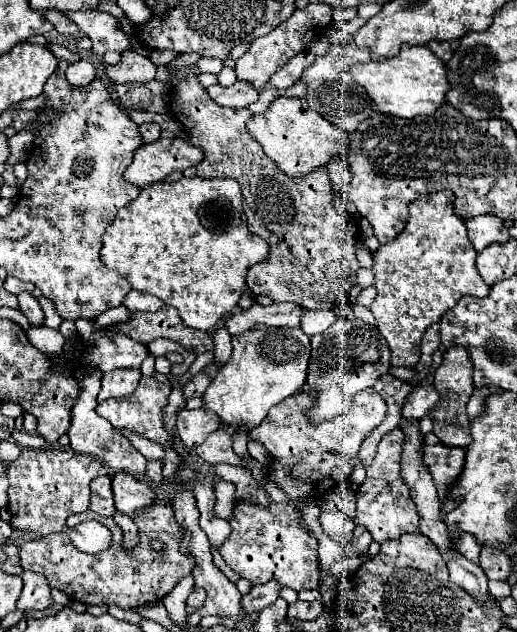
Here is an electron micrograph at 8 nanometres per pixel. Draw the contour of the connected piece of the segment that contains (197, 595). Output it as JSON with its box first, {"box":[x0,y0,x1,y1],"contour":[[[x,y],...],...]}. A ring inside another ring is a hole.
{"box":[186,587,206,609],"contour":[[[194,587],[192,593],[190,593],[188,599],[186,599],[186,603],[188,603],[190,607],[194,607],[194,609],[200,609],[200,607],[204,605],[204,601],[206,601],[206,591],[202,591],[200,587]]]}

